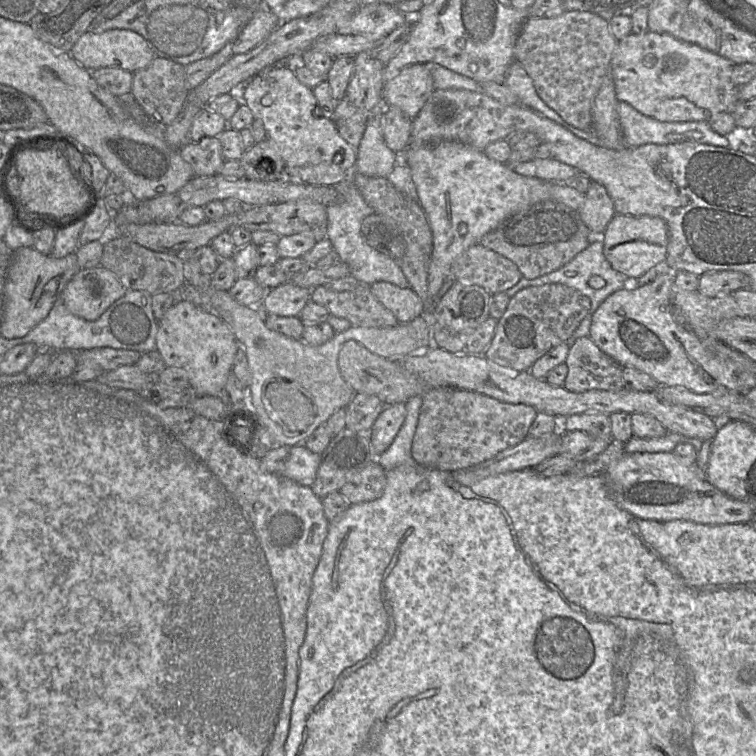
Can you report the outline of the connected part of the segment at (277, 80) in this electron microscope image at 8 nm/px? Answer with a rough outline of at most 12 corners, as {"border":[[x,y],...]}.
{"border":[[294,66],[270,67],[234,92],[285,167],[356,149],[321,114]]}

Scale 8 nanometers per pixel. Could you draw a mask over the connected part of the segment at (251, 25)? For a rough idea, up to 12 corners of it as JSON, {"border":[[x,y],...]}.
{"border":[[267,7],[254,12],[233,41],[233,55],[250,51],[279,25]]}

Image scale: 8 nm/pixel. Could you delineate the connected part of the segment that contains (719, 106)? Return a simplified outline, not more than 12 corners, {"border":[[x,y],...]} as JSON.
{"border":[[669,34],[617,42],[618,101],[660,122],[732,113],[734,63]]}

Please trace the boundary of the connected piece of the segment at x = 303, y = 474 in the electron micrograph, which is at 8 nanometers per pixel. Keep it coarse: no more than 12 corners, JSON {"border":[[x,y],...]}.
{"border":[[302,445],[290,447],[281,473],[311,486],[321,454]]}

